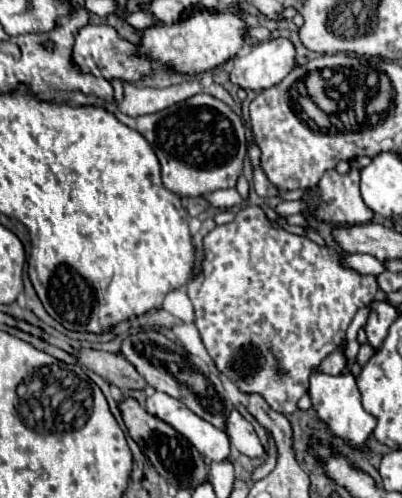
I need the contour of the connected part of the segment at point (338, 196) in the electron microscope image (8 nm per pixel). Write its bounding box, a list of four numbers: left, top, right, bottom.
[306,168,374,226]

